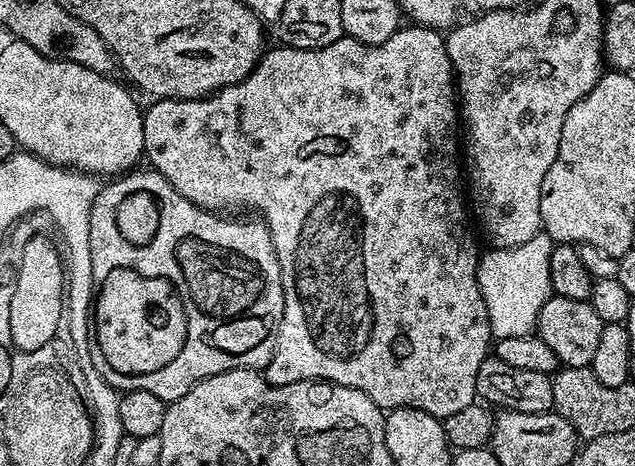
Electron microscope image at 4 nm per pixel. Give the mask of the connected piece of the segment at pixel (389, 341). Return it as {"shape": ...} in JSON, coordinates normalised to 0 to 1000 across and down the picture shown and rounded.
{"shape":[[[644,52],[644,58],[641,58],[641,56],[643,56],[643,54],[639,54],[639,56],[638,56],[638,58],[636,58],[636,60],[628,60],[628,62],[627,62],[627,64],[624,64],[624,69],[620,69],[620,71],[619,71],[619,75],[617,75],[617,77],[616,77],[616,86],[603,86],[603,94],[597,94],[597,97],[595,97],[595,99],[580,99],[580,97],[578,97],[578,94],[572,94],[572,92],[570,92],[570,90],[567,90],[567,88],[565,88],[565,86],[559,86],[559,84],[557,84],[557,82],[553,82],[553,79],[548,79],[548,77],[540,77],[540,79],[537,79],[537,82],[535,82],[535,84],[534,84],[534,86],[528,86],[528,94],[515,94],[515,97],[513,97],[513,99],[510,99],[510,101],[509,101],[509,103],[496,103],[496,105],[494,105],[494,107],[479,107],[479,105],[477,105],[477,103],[458,103],[458,101],[457,101],[457,99],[452,99],[452,97],[447,97],[447,94],[436,94],[436,101],[433,101],[433,103],[431,103],[431,107],[430,107],[430,101],[428,101],[428,103],[424,103],[424,105],[419,105],[419,109],[417,109],[417,114],[416,114],[416,116],[413,116],[413,118],[411,118],[411,131],[409,131],[409,133],[406,133],[406,135],[405,135],[405,139],[403,139],[403,142],[400,142],[400,146],[398,146],[398,150],[397,150],[397,155],[394,155],[394,157],[392,157],[392,159],[391,159],[391,163],[387,163],[387,167],[386,167],[386,170],[383,170],[383,172],[381,172],[381,176],[373,176],[373,178],[372,178],[372,180],[370,180],[370,182],[367,182],[367,185],[359,185],[359,187],[357,187],[357,189],[351,189],[351,191],[350,191],[350,193],[343,193],[343,195],[342,195],[342,200],[340,200],[340,202],[331,202],[331,204],[329,204],[329,208],[326,208],[326,210],[249,210],[249,212],[246,212],[246,215],[241,215],[241,217],[236,217],[236,221],[238,221],[238,223],[236,223],[236,227],[235,227],[235,236],[233,236],[233,227],[231,227],[231,234],[230,234],[230,236],[228,236],[228,238],[227,238],[227,245],[225,245],[225,309],[227,309],[227,311],[228,311],[228,320],[227,320],[227,324],[225,324],[225,330],[227,330],[227,337],[228,337],[228,339],[230,339],[230,341],[231,341],[231,348],[233,348],[233,339],[235,339],[235,348],[233,348],[233,354],[235,354],[235,356],[236,356],[236,358],[239,358],[239,363],[243,363],[243,365],[246,365],[246,367],[247,367],[247,371],[249,371],[249,373],[254,373],[254,376],[257,376],[257,380],[260,380],[260,384],[263,384],[263,386],[265,386],[265,388],[266,388],[266,391],[268,391],[268,395],[269,395],[269,397],[272,397],[272,401],[274,401],[274,403],[276,403],[276,412],[282,412],[282,421],[288,421],[288,423],[290,423],[290,425],[293,425],[293,427],[294,427],[294,429],[301,429],[301,438],[307,438],[307,440],[309,440],[309,442],[318,442],[318,446],[321,446],[321,451],[332,451],[332,453],[337,453],[337,455],[373,455],[373,453],[367,453],[367,451],[411,451],[411,459],[413,459],[413,461],[411,461],[411,459],[409,459],[409,466],[411,466],[411,468],[413,468],[413,470],[414,470],[414,474],[416,474],[416,481],[417,481],[417,487],[419,487],[419,489],[420,489],[420,491],[422,491],[422,494],[424,494],[424,504],[425,504],[425,506],[427,506],[427,515],[428,515],[428,517],[430,517],[430,530],[431,530],[431,532],[433,532],[433,541],[435,541],[435,543],[436,543],[436,556],[438,556],[438,558],[439,558],[439,567],[441,567],[441,569],[443,569],[443,599],[444,599],[444,601],[446,601],[446,687],[444,687],[444,689],[443,689],[443,693],[441,693],[441,695],[439,695],[439,697],[436,697],[436,736],[435,736],[435,738],[433,738],[433,755],[431,755],[431,758],[430,758],[430,762],[428,762],[428,764],[427,764],[427,773],[425,773],[425,775],[424,775],[424,779],[420,779],[420,781],[419,781],[419,785],[417,785],[417,788],[416,788],[416,790],[414,790],[414,800],[416,800],[416,805],[417,805],[417,811],[419,811],[419,815],[422,815],[422,820],[425,820],[425,822],[427,822],[427,826],[428,826],[428,828],[444,828],[444,826],[446,826],[446,824],[465,824],[465,822],[466,822],[466,820],[490,820],[490,818],[494,818],[494,815],[498,815],[498,818],[502,818],[502,820],[526,820],[526,822],[528,822],[528,826],[529,826],[529,828],[545,828],[545,830],[546,830],[546,833],[559,833],[559,835],[561,835],[561,837],[564,837],[564,839],[565,839],[565,841],[572,841],[572,850],[578,850],[578,852],[580,852],[580,854],[583,854],[583,858],[584,858],[584,861],[587,861],[587,865],[589,865],[589,867],[591,867],[591,869],[594,869],[594,871],[595,871],[595,876],[597,876],[597,878],[600,878],[600,882],[603,882],[603,884],[611,884],[611,882],[616,882],[616,880],[633,880],[633,878],[635,878],[635,876],[654,876],[654,878],[655,878],[655,880],[665,880],[665,882],[666,882],[666,884],[672,884],[672,886],[674,886],[674,888],[677,888],[677,891],[679,891],[679,893],[685,893],[685,895],[687,895],[687,897],[691,897],[691,899],[696,899],[696,901],[698,901],[698,899],[701,899],[701,897],[702,897],[702,895],[704,895],[704,893],[710,893],[710,891],[713,891],[713,886],[717,886],[717,884],[724,884],[724,882],[726,882],[726,878],[729,878],[729,876],[735,876],[735,873],[737,873],[737,871],[740,871],[740,867],[743,867],[743,863],[745,863],[745,861],[748,861],[748,856],[750,856],[750,854],[751,854],[751,809],[753,809],[753,807],[754,807],[754,781],[761,781],[761,773],[762,773],[762,770],[764,770],[764,768],[767,768],[767,766],[772,766],[772,760],[773,760],[773,719],[772,719],[772,715],[770,715],[770,680],[769,680],[769,678],[767,678],[767,652],[761,652],[761,627],[759,627],[759,624],[757,624],[757,620],[756,620],[756,618],[754,618],[754,601],[753,601],[753,599],[751,599],[751,564],[753,564],[753,560],[754,560],[754,534],[753,534],[753,536],[751,536],[751,519],[750,519],[750,515],[748,515],[748,513],[745,513],[745,502],[743,502],[743,498],[742,498],[742,496],[739,496],[739,468],[740,468],[740,476],[742,476],[742,459],[740,459],[740,453],[739,453],[739,451],[737,451],[737,448],[735,448],[735,425],[734,425],[734,418],[732,418],[732,425],[731,425],[731,421],[729,421],[729,418],[726,418],[726,391],[728,391],[728,399],[729,399],[729,348],[728,348],[728,341],[726,341],[726,348],[724,348],[724,343],[723,343],[723,341],[720,341],[720,322],[721,322],[721,330],[723,330],[723,219],[721,219],[721,212],[720,212],[720,210],[718,210],[718,208],[717,208],[717,161],[715,161],[715,157],[713,157],[713,139],[712,139],[712,137],[710,137],[710,129],[709,129],[709,127],[707,127],[707,122],[706,122],[706,120],[704,120],[704,103],[702,103],[702,101],[701,101],[701,86],[699,86],[699,79],[696,79],[696,75],[694,75],[694,73],[693,73],[693,71],[690,71],[690,67],[687,67],[687,64],[682,64],[682,62],[679,62],[679,60],[677,60],[677,56],[660,56],[660,54],[655,54],[655,52]]]}

